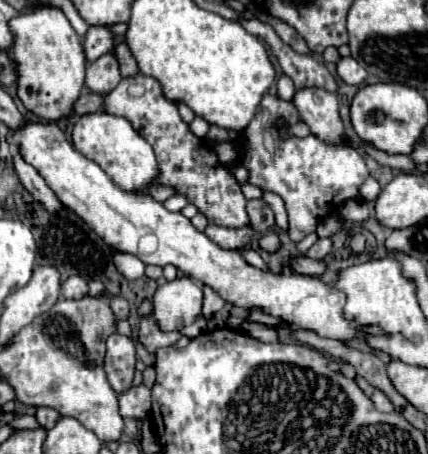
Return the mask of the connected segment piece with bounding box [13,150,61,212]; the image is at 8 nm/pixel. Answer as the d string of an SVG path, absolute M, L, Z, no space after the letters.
M15 150L15 156L13 156L13 162L15 162L15 172L19 176L19 180L23 182L23 186L27 188L27 192L39 200L49 212L55 212L61 208L61 202L57 200L57 196L53 194L53 190L45 184L45 180L41 178L41 174L23 160L21 152Z

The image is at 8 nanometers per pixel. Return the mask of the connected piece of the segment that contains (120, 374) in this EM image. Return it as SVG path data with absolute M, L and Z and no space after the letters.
M113 332L107 338L107 356L105 356L105 372L109 384L115 392L125 392L131 388L131 380L135 374L135 344L129 336Z

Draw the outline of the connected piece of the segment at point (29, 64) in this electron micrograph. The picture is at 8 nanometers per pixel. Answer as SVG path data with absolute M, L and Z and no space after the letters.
M55 6L35 8L31 14L21 14L11 20L11 30L15 32L13 60L17 64L17 96L23 106L47 122L71 118L73 104L85 86L87 60L79 36L65 14Z

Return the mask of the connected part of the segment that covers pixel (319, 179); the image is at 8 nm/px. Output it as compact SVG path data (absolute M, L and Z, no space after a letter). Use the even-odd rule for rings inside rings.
M273 94L263 96L259 104L259 112L251 126L263 126L263 142L261 134L251 136L251 128L243 132L243 164L249 168L251 178L249 182L279 194L285 200L285 208L289 214L289 236L293 242L299 242L307 234L315 232L317 224L335 214L345 200L355 198L359 186L369 176L367 164L363 156L351 146L331 146L319 140L317 136L309 134L307 138L295 136L281 136L277 130L277 122L283 120L285 124L295 124L299 120L299 112L293 102L285 102ZM267 126L275 126L267 132Z

